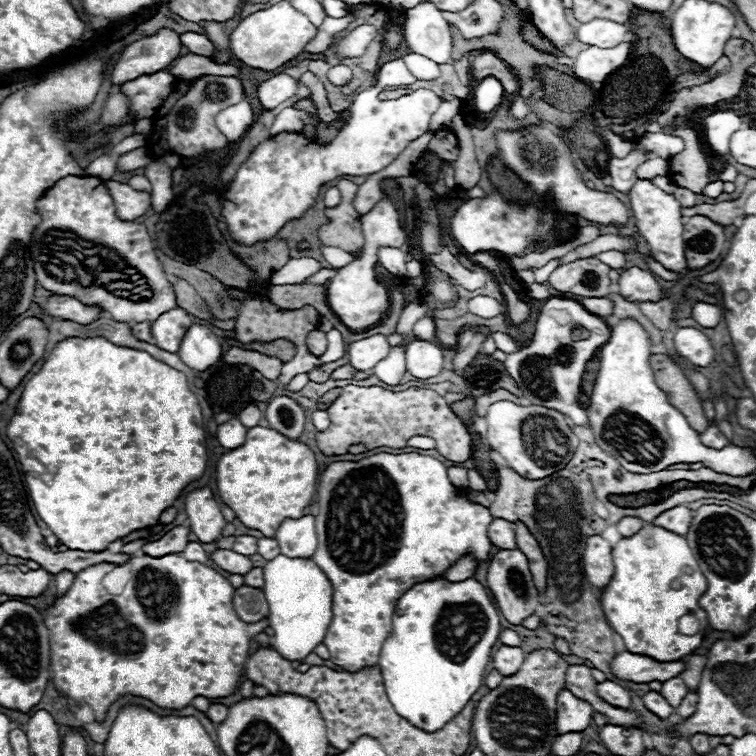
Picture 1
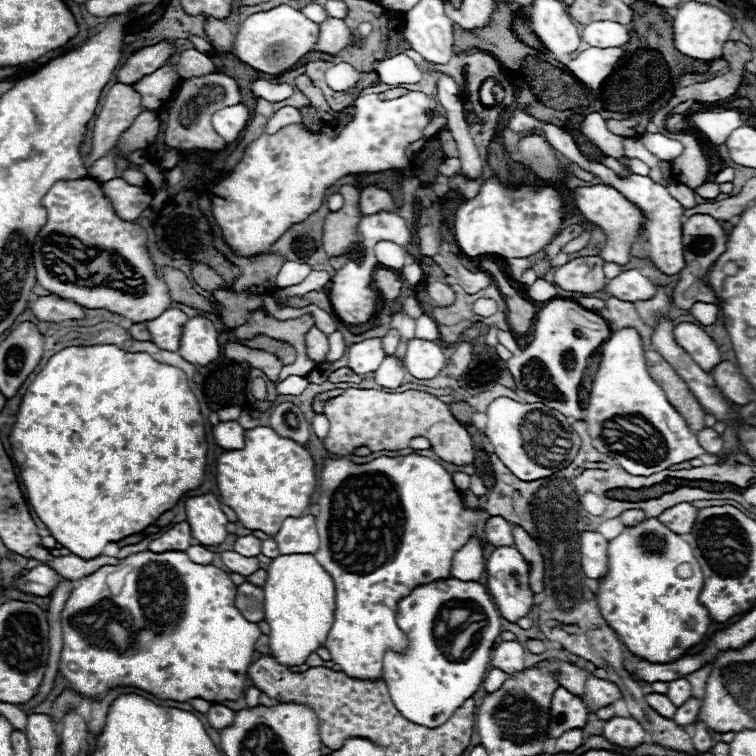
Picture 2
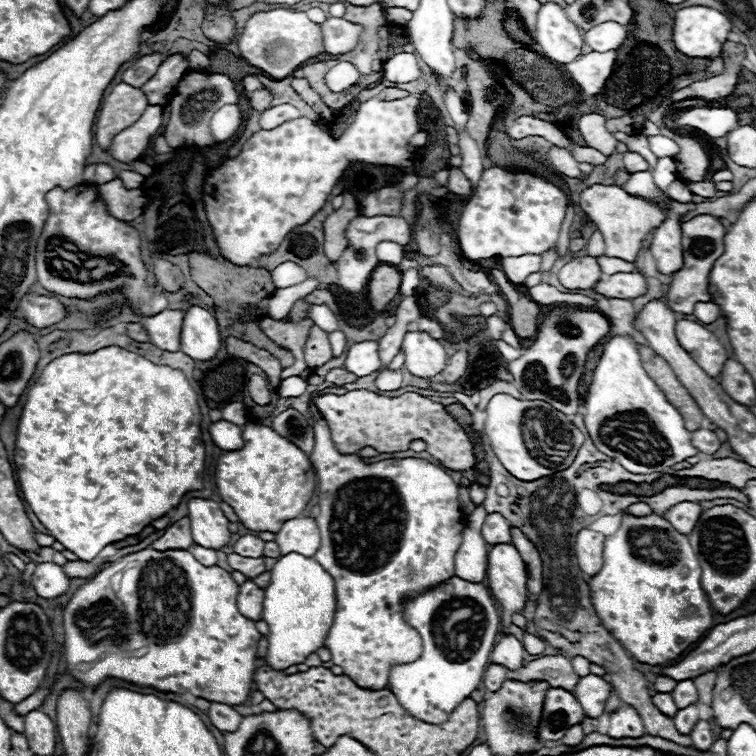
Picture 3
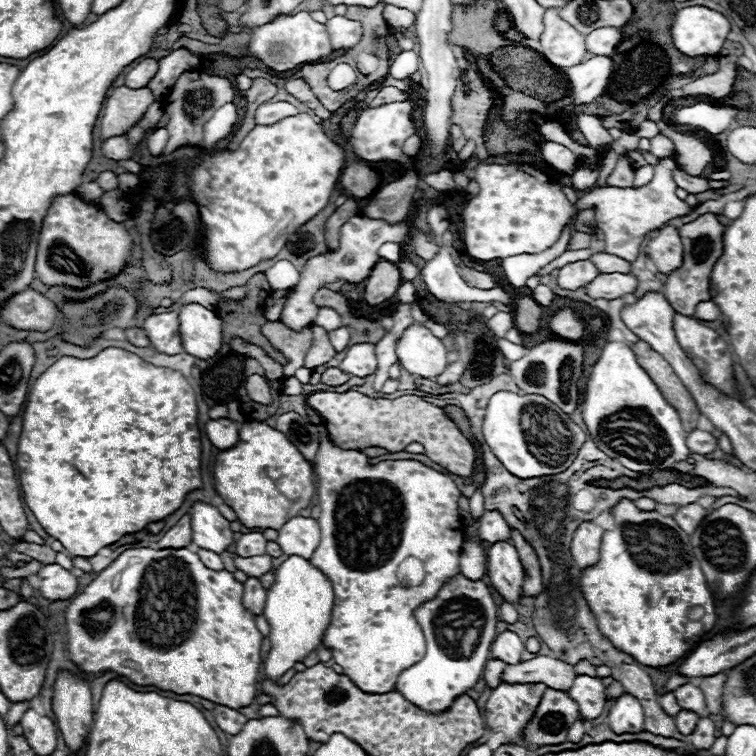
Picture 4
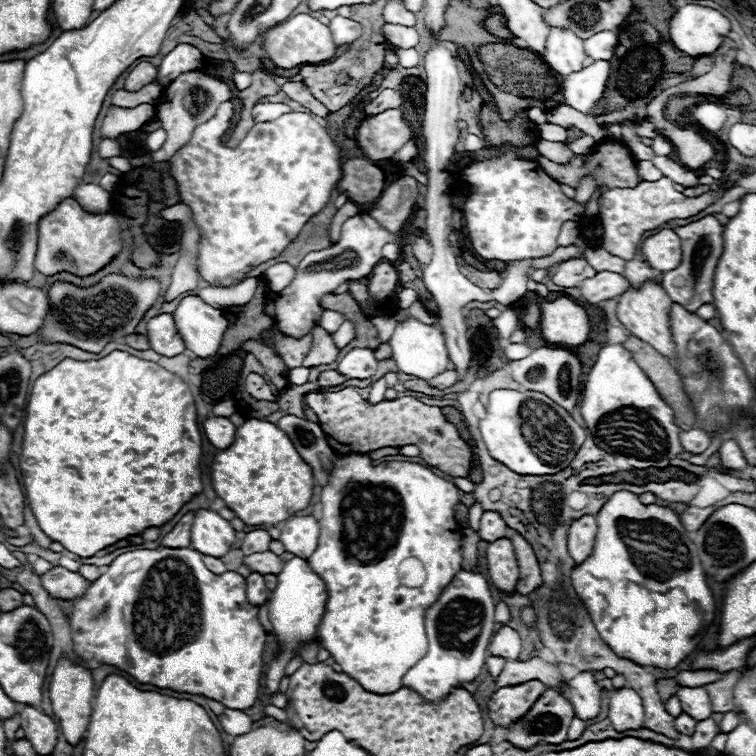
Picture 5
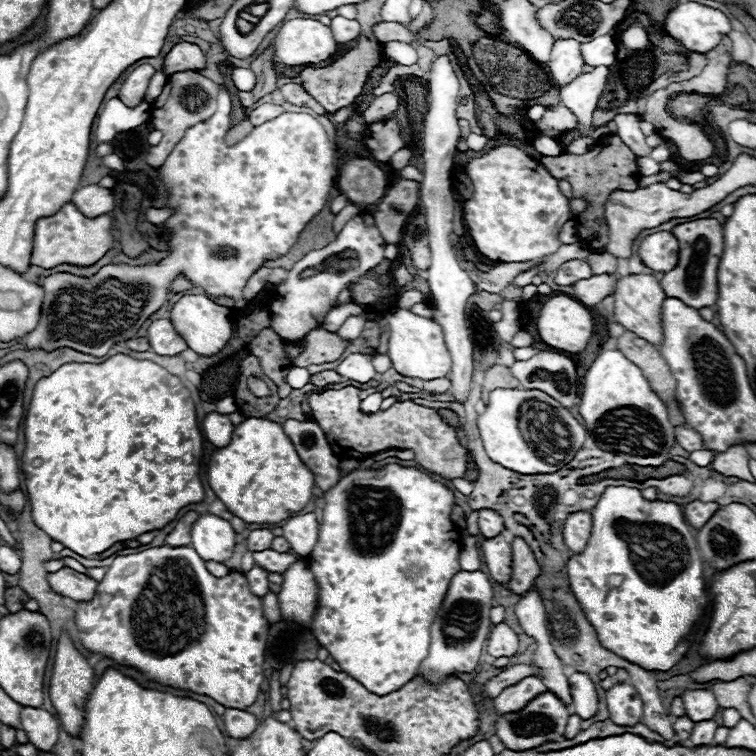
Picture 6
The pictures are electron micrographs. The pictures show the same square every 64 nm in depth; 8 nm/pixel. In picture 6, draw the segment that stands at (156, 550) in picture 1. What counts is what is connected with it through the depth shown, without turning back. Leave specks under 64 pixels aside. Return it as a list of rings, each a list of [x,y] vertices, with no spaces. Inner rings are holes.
[[[188,512],[184,514],[176,528],[166,536],[166,544],[168,546],[188,546],[190,544],[190,528],[192,528],[192,522],[196,522],[198,514],[196,512]]]

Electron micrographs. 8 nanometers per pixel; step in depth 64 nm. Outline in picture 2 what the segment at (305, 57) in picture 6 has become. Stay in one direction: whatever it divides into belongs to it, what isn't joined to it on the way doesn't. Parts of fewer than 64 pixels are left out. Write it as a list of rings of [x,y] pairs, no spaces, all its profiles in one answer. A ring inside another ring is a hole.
[[[280,4],[266,12],[256,12],[248,16],[234,36],[234,54],[248,66],[266,72],[282,74],[290,70],[304,54],[312,52],[312,46],[318,40],[318,24],[310,22],[300,10],[294,10],[288,4]]]

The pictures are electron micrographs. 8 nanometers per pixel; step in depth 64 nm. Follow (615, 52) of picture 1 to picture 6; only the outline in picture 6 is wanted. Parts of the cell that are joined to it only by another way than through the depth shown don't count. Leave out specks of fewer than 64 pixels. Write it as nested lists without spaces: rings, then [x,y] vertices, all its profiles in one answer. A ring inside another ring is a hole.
[[[596,66],[592,72],[584,72],[576,76],[572,82],[568,82],[562,90],[562,104],[568,106],[576,118],[580,118],[578,130],[586,136],[592,132],[592,114],[596,110],[598,98],[604,92],[604,84],[608,78],[606,66]]]

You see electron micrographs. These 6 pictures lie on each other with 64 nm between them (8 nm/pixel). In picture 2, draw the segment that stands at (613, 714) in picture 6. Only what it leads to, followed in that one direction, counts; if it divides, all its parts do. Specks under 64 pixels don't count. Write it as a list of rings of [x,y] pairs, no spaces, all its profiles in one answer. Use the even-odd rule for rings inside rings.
[[[614,716],[602,728],[602,736],[626,752],[632,752],[636,746],[640,746],[644,742],[644,734],[644,728],[634,718],[624,716]]]

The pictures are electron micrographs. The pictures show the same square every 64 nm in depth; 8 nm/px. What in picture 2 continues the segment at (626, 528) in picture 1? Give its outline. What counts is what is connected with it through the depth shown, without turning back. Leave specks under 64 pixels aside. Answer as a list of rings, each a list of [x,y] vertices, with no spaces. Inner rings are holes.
[[[626,510],[626,512],[620,516],[620,520],[622,520],[624,526],[636,526],[636,524],[640,524],[644,518],[646,518],[646,516],[644,516],[642,510]]]

